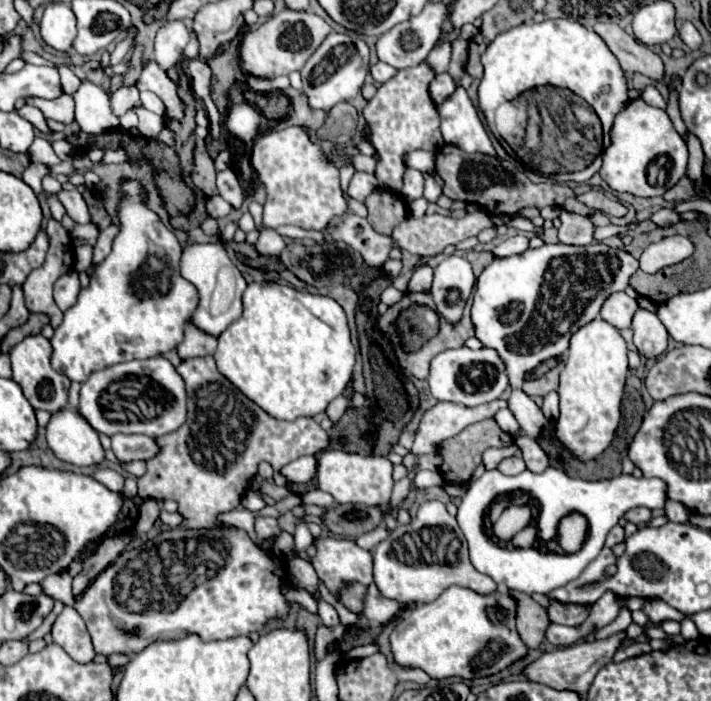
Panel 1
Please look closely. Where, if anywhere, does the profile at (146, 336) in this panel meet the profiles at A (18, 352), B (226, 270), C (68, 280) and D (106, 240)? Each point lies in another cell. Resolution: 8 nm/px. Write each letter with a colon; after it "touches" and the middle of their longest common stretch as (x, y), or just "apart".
A: touches (53, 367)
B: touches (188, 281)
C: touches (75, 302)
D: touches (111, 248)

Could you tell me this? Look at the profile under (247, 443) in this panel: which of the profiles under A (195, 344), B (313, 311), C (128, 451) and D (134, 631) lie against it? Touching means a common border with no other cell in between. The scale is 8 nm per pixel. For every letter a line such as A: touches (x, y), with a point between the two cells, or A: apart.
A: touches (197, 356)
B: touches (251, 399)
C: touches (156, 453)
D: touches (199, 528)

